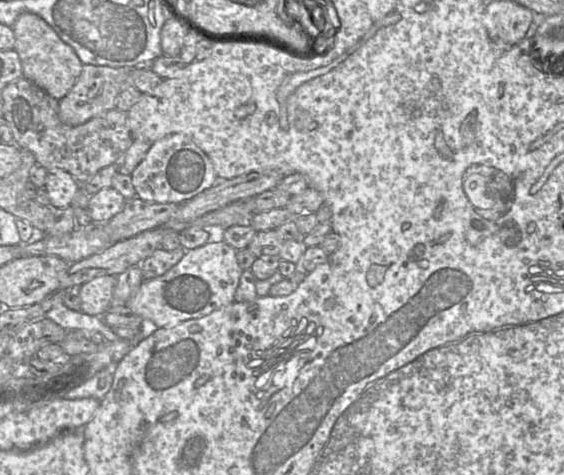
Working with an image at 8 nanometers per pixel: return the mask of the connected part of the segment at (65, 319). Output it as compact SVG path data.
M58 304L50 309L46 313L46 318L51 319L68 331L87 330L90 332L99 332L104 336L105 343L121 340L121 338L105 324L101 317L71 310L64 304Z

